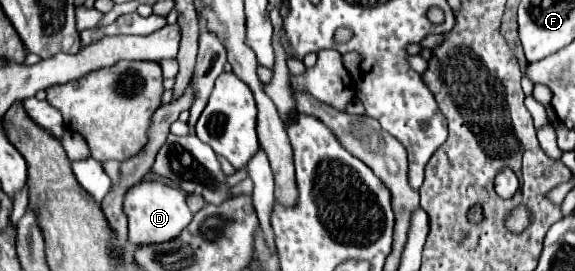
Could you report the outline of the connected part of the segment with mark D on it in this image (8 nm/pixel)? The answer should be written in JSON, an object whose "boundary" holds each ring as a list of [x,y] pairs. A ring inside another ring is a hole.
{"boundary":[[[144,179],[142,183],[136,183],[126,193],[124,211],[128,217],[128,227],[130,227],[128,239],[132,245],[170,241],[176,235],[180,235],[180,231],[192,221],[192,213],[186,205],[186,195],[180,189],[174,189],[156,179]]]}

